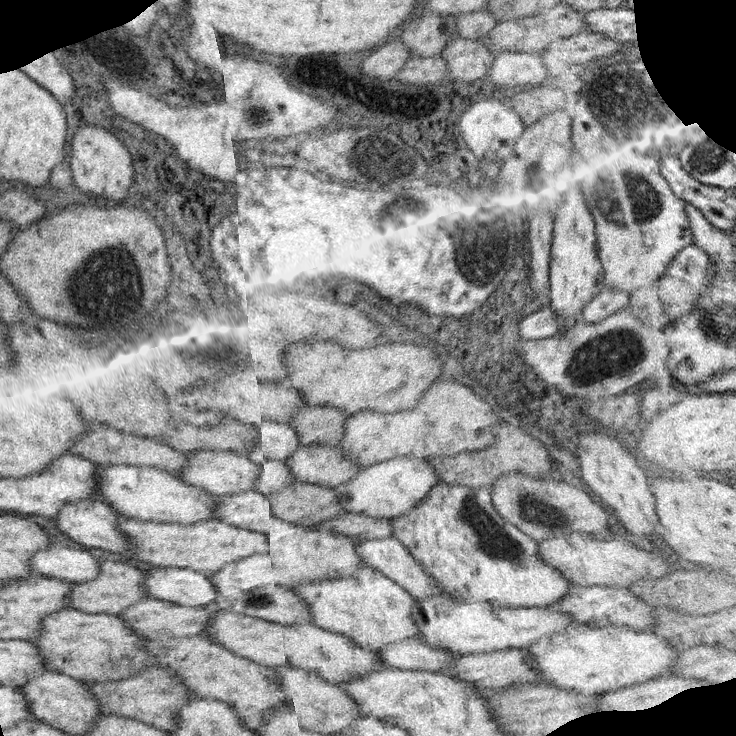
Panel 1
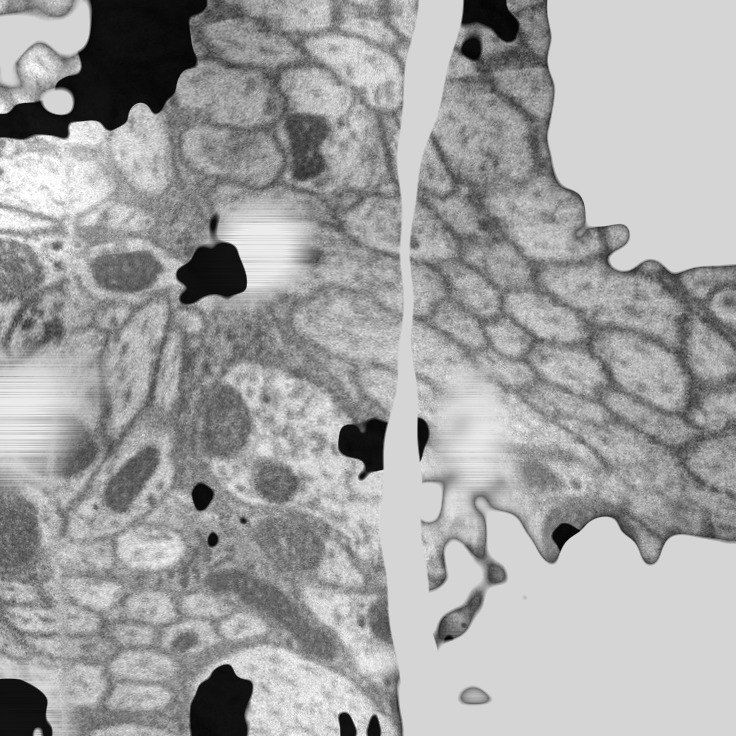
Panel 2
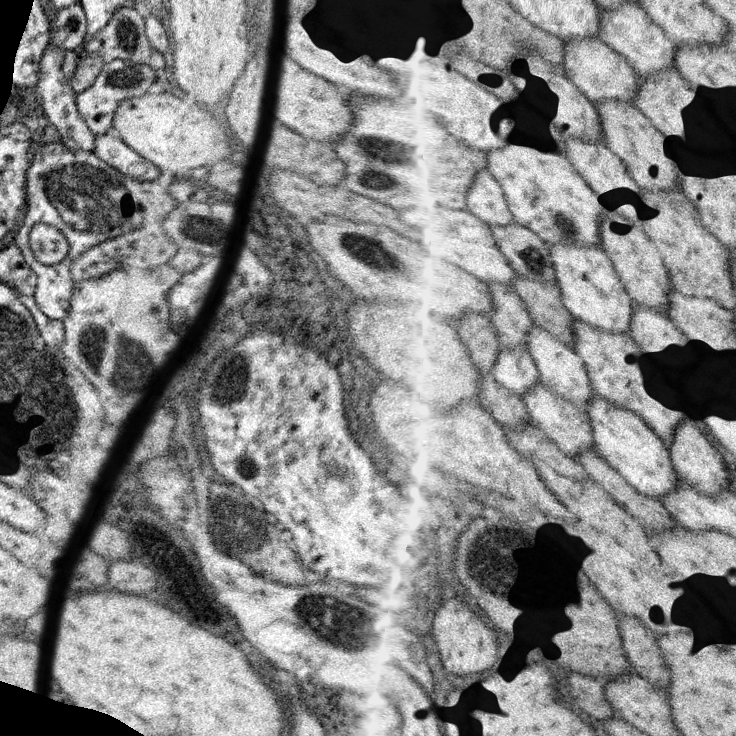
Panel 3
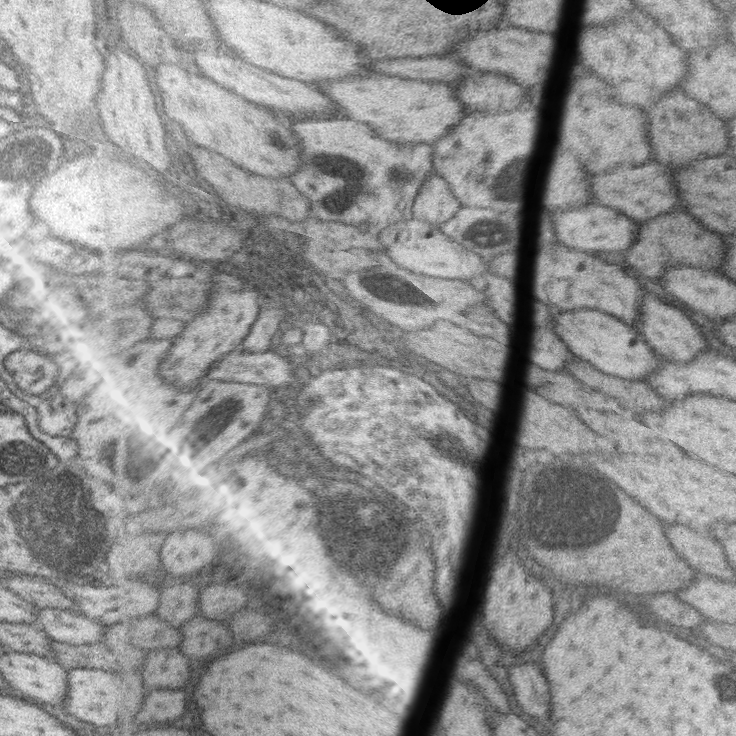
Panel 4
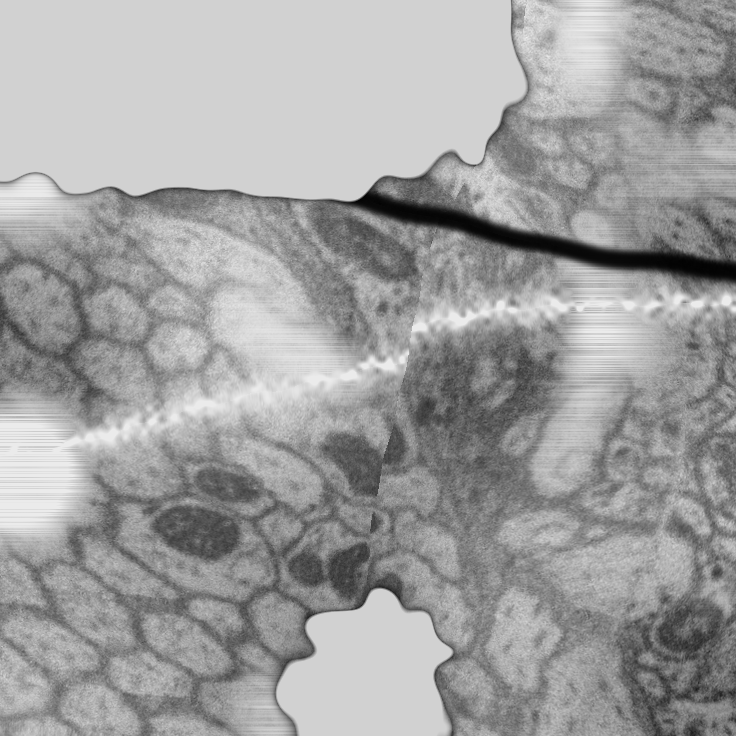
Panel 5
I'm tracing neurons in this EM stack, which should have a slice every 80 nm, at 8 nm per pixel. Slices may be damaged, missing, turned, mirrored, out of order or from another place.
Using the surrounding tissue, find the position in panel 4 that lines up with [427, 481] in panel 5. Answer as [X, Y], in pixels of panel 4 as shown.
[335, 266]

